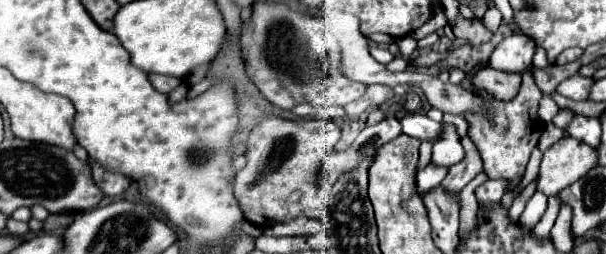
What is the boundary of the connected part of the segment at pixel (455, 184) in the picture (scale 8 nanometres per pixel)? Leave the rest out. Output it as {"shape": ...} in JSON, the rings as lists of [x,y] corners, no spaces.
{"shape":[[[463,138],[461,144],[465,148],[465,158],[459,164],[451,166],[449,174],[441,182],[441,186],[445,190],[449,190],[451,194],[459,194],[463,190],[463,186],[469,184],[483,170],[483,162],[481,162],[481,156],[479,156],[475,144],[469,138]]]}

